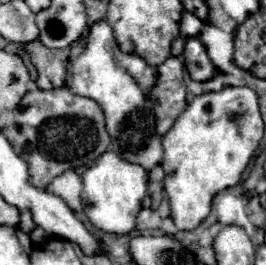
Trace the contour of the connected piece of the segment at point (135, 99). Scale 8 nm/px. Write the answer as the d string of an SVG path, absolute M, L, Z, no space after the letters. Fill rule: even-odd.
M98 20L90 24L86 46L82 54L72 62L72 92L88 96L100 104L106 118L106 130L112 138L110 150L122 160L140 164L146 172L162 160L162 136L154 128L154 112L150 102L150 88L154 84L156 70L142 64L136 54L124 54L112 36L112 28Z

